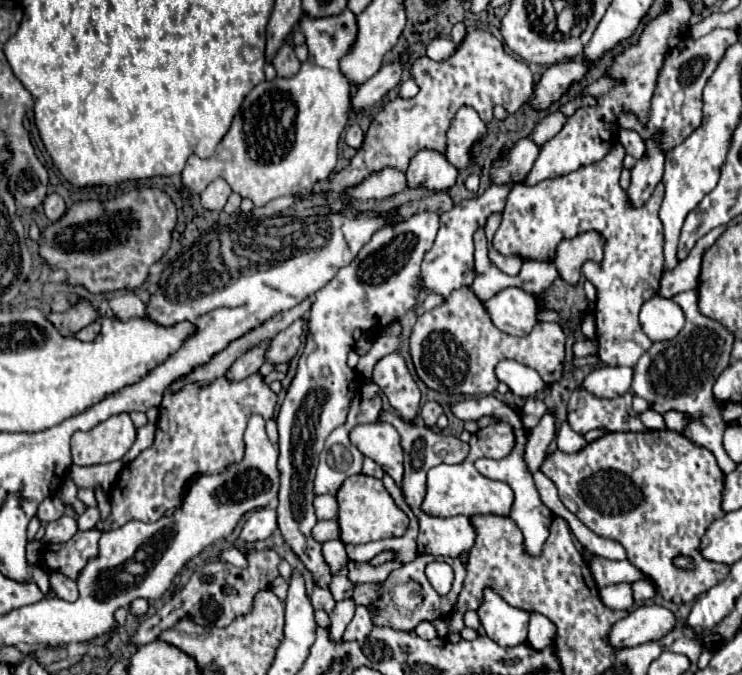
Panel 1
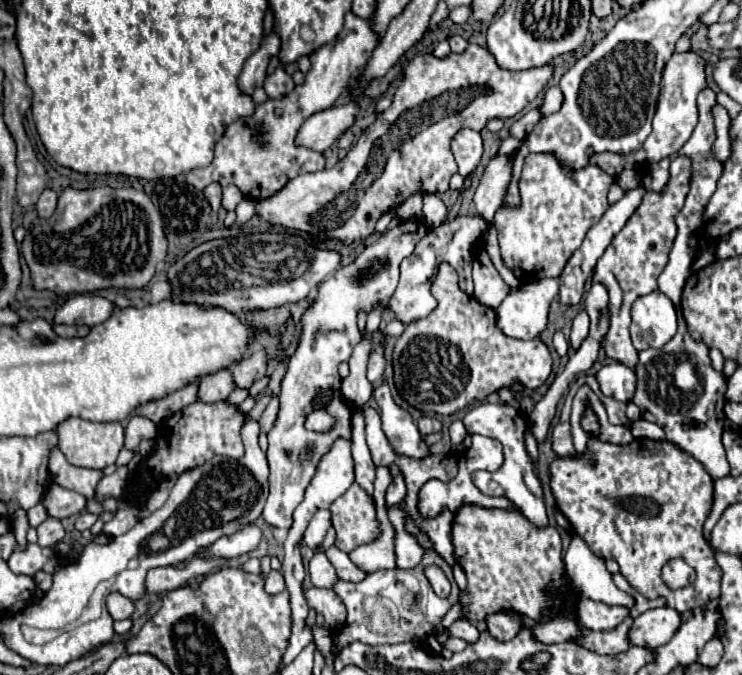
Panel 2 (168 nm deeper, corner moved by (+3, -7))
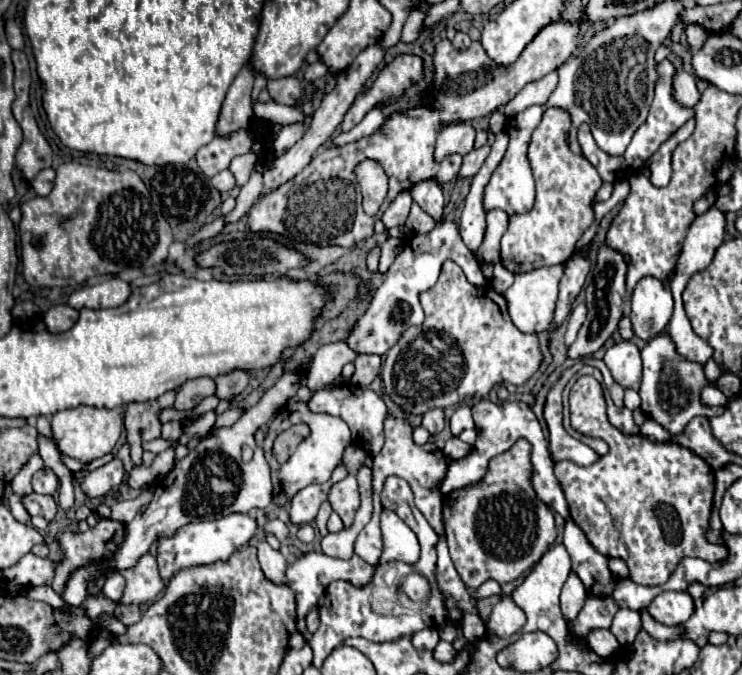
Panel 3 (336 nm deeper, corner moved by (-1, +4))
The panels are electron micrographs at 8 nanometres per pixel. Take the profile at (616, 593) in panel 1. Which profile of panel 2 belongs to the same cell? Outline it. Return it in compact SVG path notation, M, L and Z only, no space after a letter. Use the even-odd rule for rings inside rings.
M592 599L578 601L578 621L590 631L612 631L628 617L626 607L608 607Z

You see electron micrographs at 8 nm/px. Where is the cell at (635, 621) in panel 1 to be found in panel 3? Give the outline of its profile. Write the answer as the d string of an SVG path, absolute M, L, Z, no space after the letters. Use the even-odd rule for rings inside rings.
M662 592L648 604L646 610L656 622L678 626L692 616L694 602L688 592Z

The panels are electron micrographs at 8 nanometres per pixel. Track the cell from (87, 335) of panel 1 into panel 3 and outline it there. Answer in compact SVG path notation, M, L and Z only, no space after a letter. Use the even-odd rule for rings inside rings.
M60 304L60 306L52 306L46 316L44 316L44 322L46 322L46 328L50 332L66 332L70 330L78 320L78 310L74 310L72 306L68 304Z

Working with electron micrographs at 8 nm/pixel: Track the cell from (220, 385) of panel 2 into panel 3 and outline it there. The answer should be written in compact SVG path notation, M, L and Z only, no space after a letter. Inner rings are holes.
M194 378L194 380L188 380L186 384L182 384L178 388L178 396L176 396L174 408L176 410L190 410L200 400L204 400L206 396L212 396L214 392L216 392L214 378Z

